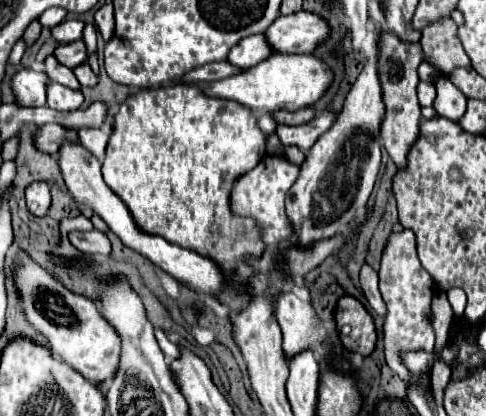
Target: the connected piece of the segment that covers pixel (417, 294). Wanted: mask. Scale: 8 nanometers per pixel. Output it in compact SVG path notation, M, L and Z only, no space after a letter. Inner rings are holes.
M402 230L392 232L388 236L382 260L380 260L380 294L386 302L386 322L384 322L384 348L386 348L386 362L394 374L398 374L408 386L428 386L430 388L430 372L426 374L410 374L410 368L398 360L398 352L416 352L422 348L424 352L434 350L436 334L432 328L432 296L436 292L436 284L432 276L422 268L418 260L414 232Z

